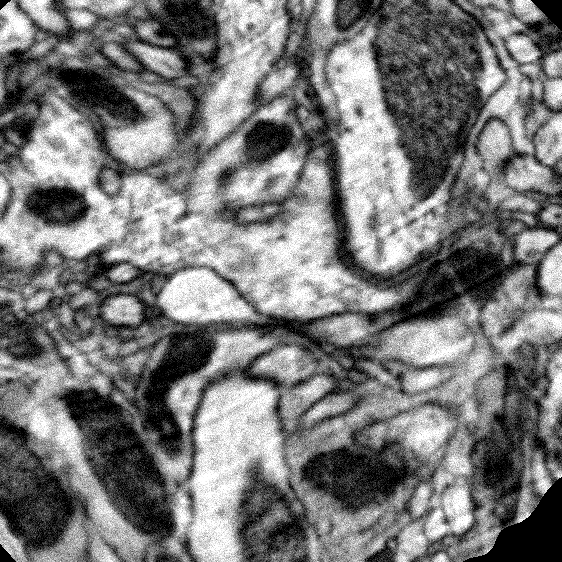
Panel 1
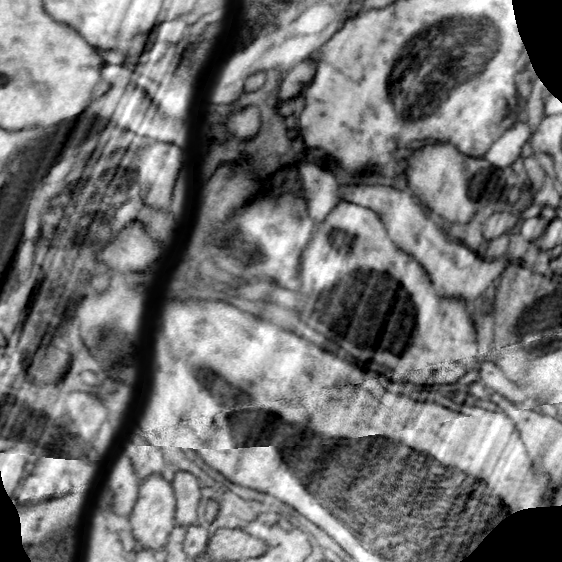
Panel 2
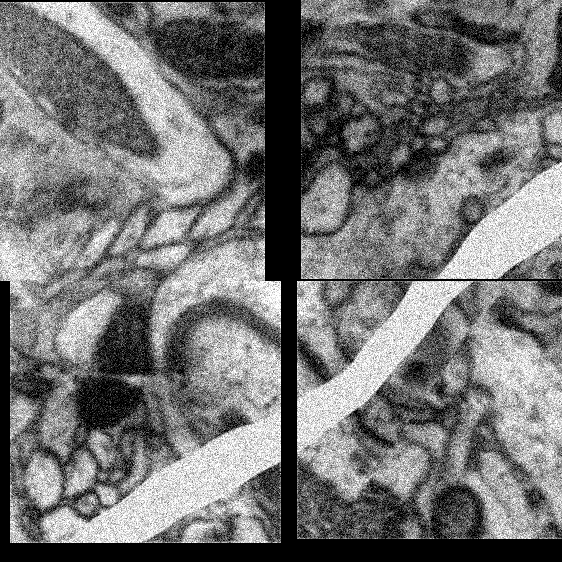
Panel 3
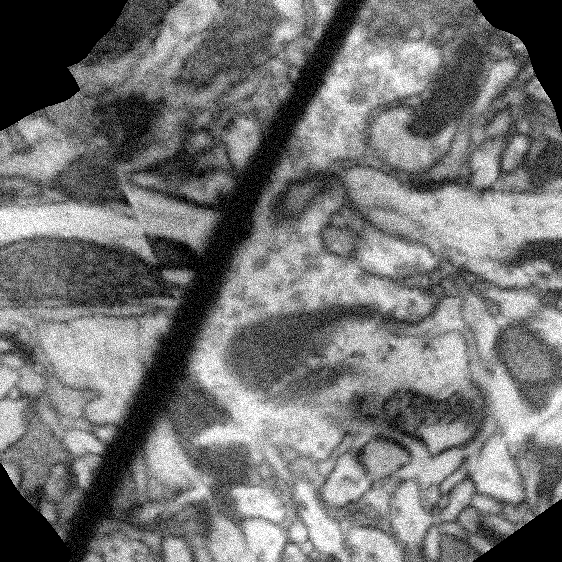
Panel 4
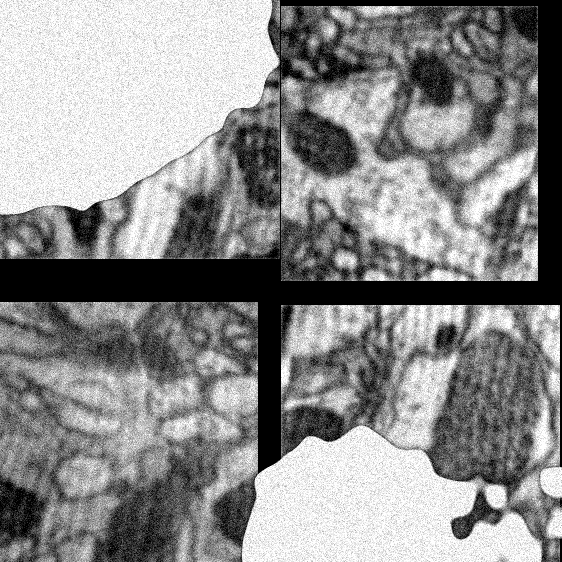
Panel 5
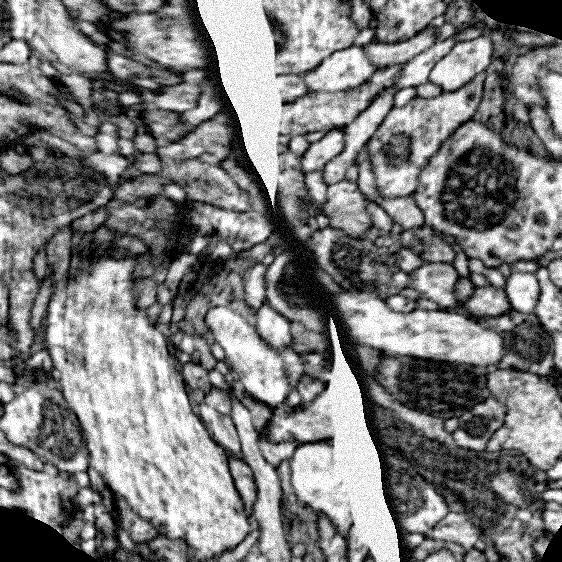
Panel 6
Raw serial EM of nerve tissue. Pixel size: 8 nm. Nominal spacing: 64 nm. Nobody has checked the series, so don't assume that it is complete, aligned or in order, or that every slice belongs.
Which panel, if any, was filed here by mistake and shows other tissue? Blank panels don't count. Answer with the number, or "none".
6

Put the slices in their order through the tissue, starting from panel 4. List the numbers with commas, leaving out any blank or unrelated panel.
4, 3, 1, 5, 2

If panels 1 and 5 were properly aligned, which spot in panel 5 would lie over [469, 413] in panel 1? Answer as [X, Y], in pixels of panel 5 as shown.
[122, 476]

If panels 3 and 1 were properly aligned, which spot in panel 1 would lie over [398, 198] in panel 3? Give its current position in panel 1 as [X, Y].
[147, 242]

